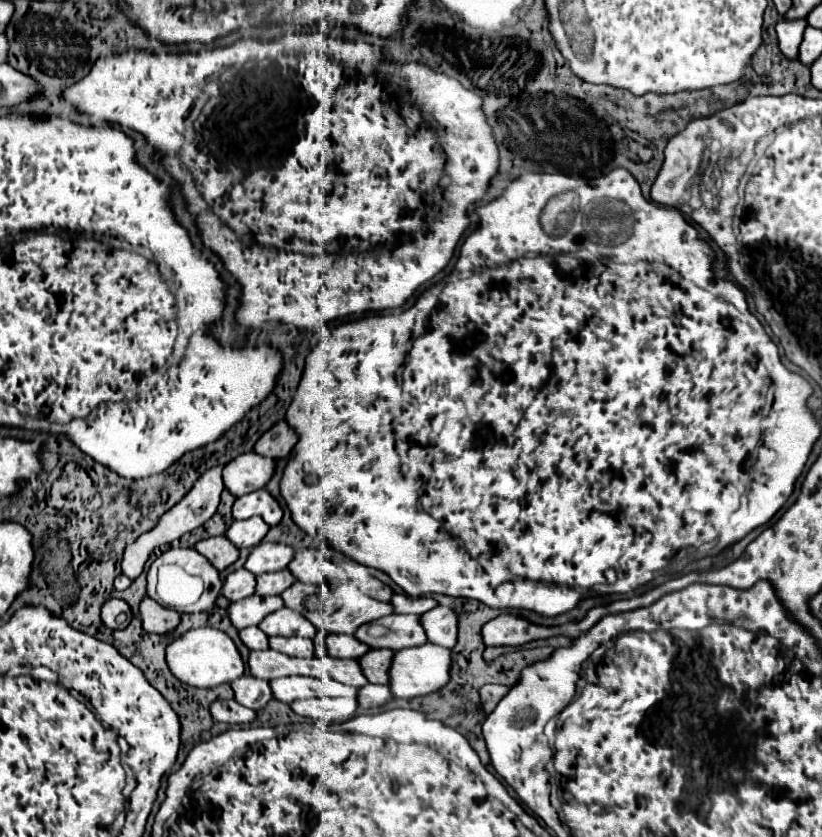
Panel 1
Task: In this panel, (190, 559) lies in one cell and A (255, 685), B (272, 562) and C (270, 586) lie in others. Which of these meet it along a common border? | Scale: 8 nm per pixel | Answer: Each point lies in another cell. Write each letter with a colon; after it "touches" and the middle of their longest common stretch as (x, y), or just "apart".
A: apart
B: apart
C: apart

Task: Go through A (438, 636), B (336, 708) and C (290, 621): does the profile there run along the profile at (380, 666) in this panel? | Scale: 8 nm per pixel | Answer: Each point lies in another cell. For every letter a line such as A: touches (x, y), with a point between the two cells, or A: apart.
A: apart
B: apart
C: apart

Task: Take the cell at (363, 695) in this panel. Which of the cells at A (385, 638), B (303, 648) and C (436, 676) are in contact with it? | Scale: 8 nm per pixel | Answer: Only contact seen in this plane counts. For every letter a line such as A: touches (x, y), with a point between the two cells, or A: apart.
A: apart
B: apart
C: touches (390, 690)

